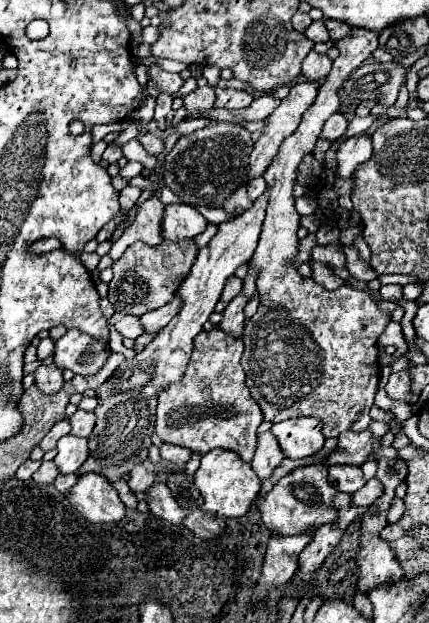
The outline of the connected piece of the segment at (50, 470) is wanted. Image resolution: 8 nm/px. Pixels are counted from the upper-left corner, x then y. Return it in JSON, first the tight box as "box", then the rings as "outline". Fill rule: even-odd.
{"box":[32,462,58,484],"outline":[[[42,462],[42,466],[34,472],[32,480],[38,484],[54,484],[54,478],[58,476],[58,468],[54,466],[54,462]]]}

